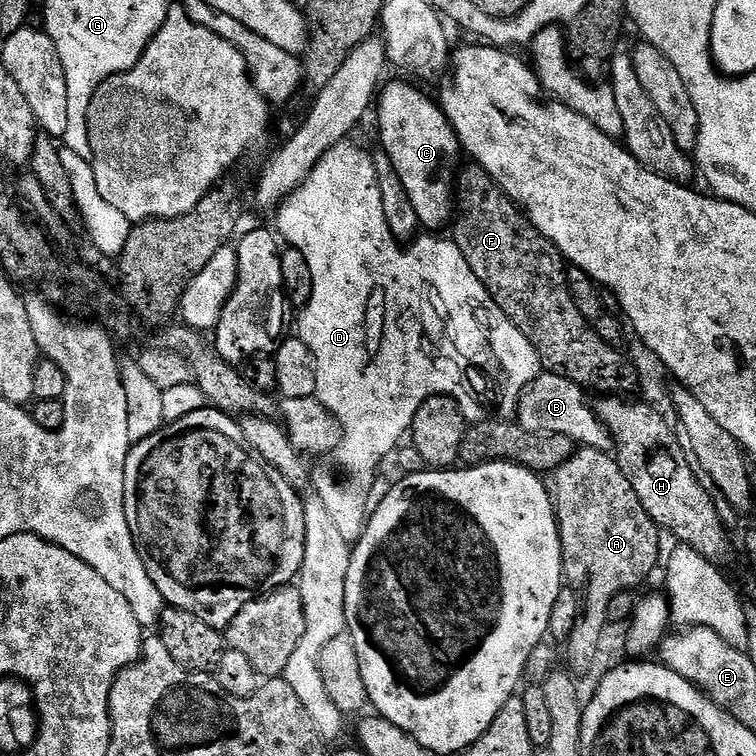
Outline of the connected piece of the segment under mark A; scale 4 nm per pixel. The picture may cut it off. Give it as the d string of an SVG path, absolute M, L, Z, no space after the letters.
M583 446L577 447L565 464L551 473L550 491L552 505L556 507L556 521L560 527L562 558L564 559L564 579L567 587L576 591L580 599L580 617L572 624L572 633L568 636L568 664L573 673L588 672L596 655L600 652L600 639L604 636L604 627L609 627L607 611L616 594L638 589L640 583L651 572L657 571L658 536L661 530L652 521L650 514L638 502L634 486L622 474L620 463L615 455Z

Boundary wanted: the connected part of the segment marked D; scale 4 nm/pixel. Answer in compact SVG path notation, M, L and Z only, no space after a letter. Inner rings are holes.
M352 143L335 144L316 163L309 176L275 209L276 224L274 223L274 228L282 237L283 243L297 248L302 254L302 258L306 258L306 262L310 266L312 293L308 299L308 305L299 313L300 332L298 332L298 339L306 342L310 354L314 354L316 399L320 400L326 410L336 416L338 422L344 428L344 437L341 444L334 451L334 458L340 463L341 470L348 475L348 481L345 484L324 484L321 488L318 488L318 494L322 498L326 510L330 510L330 518L334 518L334 526L338 526L342 538L346 538L346 542L354 546L360 541L364 533L366 513L370 508L368 491L372 488L372 475L375 474L376 467L383 462L384 456L386 458L391 457L396 449L401 446L405 437L409 435L414 422L414 414L418 414L418 406L422 406L424 399L428 396L436 396L440 390L446 390L446 382L442 382L442 379L444 379L442 348L438 348L438 342L442 342L442 336L446 332L446 324L458 324L458 316L468 316L468 314L472 314L472 310L476 312L480 300L488 300L491 295L488 294L486 286L482 286L482 282L474 274L474 270L470 270L470 262L466 262L466 258L460 247L457 246L455 239L443 240L440 237L443 235L440 234L420 234L407 246L401 241L393 239L390 228L386 224L386 216L382 214L382 194L378 190L378 174L374 170L372 157L367 151L364 153L358 145ZM428 324L430 326L436 324L434 334L430 336L432 342L436 342L436 344L426 344L426 326Z

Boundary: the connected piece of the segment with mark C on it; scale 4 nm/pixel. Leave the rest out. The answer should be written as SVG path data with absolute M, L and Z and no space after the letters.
M396 80L393 84L385 83L378 93L378 103L374 108L374 116L380 123L379 147L390 158L394 170L398 170L398 178L402 178L402 186L406 186L406 194L410 194L410 202L414 202L414 211L417 212L421 229L444 230L454 220L454 185L458 179L456 163L462 157L460 139L452 129L452 124L446 118L444 109L435 99L432 100L420 88L412 84L403 84Z

